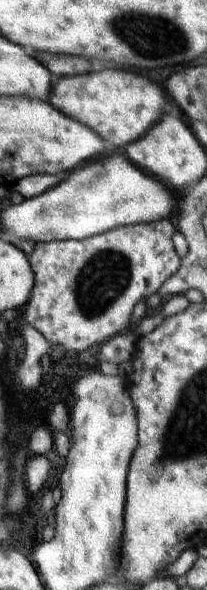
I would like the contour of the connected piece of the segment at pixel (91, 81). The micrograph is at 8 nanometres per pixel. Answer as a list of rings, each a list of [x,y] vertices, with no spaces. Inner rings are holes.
[[[104,69],[54,79],[48,103],[65,116],[93,129],[107,144],[121,148],[140,139],[156,123],[165,112],[167,96],[159,86],[135,72]]]

